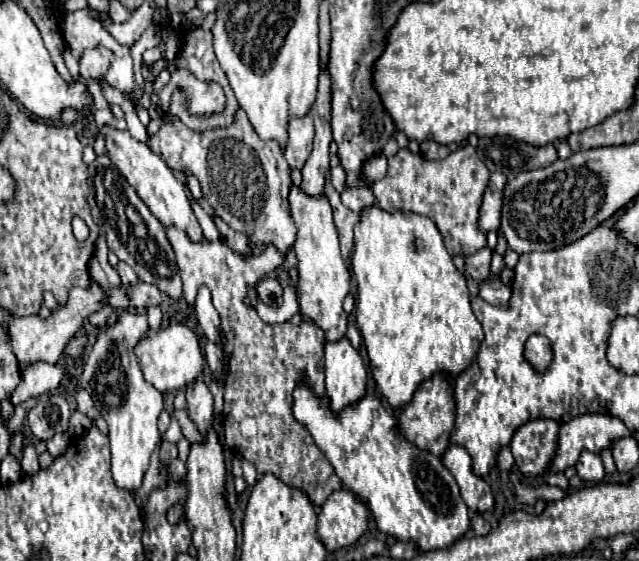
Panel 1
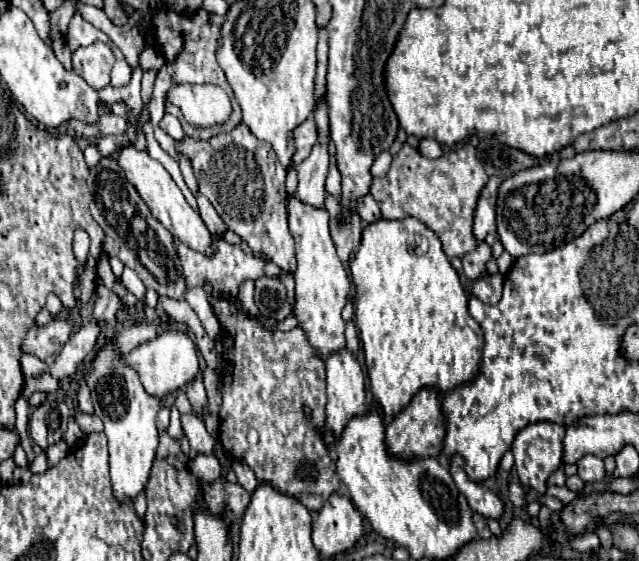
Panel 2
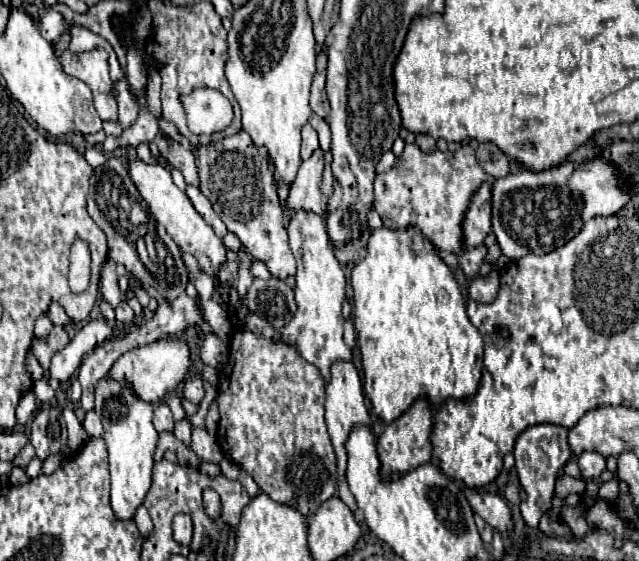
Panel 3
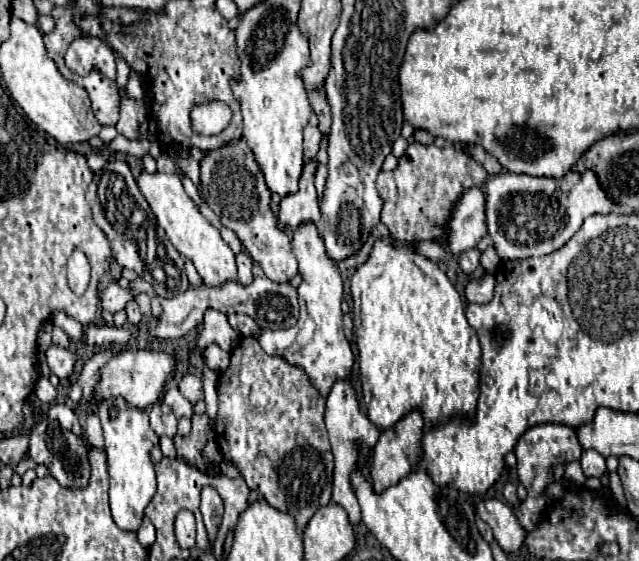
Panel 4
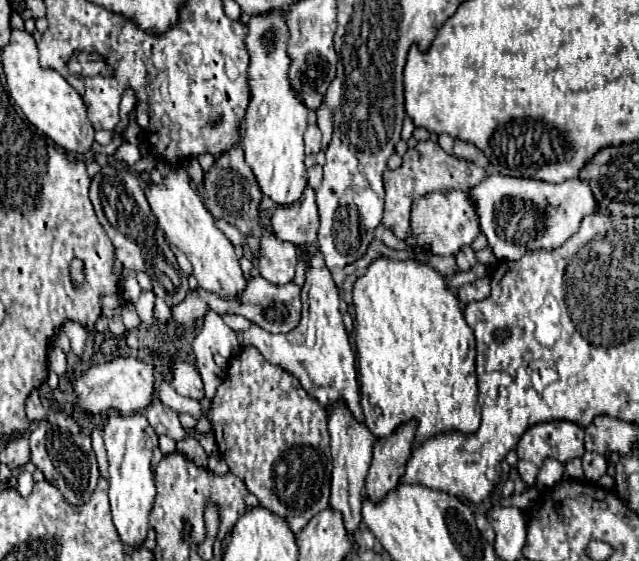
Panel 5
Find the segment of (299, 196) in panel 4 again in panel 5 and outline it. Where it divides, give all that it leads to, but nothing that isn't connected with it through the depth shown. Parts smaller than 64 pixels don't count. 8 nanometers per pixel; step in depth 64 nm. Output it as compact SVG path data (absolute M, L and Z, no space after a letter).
M306 186L304 196L292 208L276 208L268 230L282 242L294 246L314 244L318 234L318 208L314 190Z

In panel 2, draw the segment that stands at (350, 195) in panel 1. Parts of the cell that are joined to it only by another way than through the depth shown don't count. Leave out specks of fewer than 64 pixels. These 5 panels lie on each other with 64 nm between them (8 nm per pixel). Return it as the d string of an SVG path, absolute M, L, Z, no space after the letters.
M370 194L364 196L364 200L358 200L358 202L356 202L354 212L357 213L364 222L368 222L368 224L378 222L378 216L380 216L379 206Z

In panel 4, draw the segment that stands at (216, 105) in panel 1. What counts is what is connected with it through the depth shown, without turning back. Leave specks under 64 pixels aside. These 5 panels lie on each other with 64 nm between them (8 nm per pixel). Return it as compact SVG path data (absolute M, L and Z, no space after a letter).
M210 102L192 110L194 130L200 134L218 134L230 122L230 110L222 102Z

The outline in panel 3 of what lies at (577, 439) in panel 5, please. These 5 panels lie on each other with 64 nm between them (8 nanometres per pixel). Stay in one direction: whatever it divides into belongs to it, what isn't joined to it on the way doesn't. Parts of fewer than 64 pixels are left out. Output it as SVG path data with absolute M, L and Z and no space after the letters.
M536 424L536 426L526 428L514 444L514 458L516 458L516 470L518 470L520 484L528 494L526 506L520 506L522 520L526 522L526 526L538 528L540 518L552 510L554 482L556 482L558 470L568 460L576 458L568 446L568 430L562 426L554 426L554 424Z

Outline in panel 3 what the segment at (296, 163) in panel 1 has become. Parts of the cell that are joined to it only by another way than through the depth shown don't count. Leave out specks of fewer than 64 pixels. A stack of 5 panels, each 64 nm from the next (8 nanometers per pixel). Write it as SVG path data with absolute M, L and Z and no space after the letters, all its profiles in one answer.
M306 124L302 128L302 160L308 160L316 148L318 148L318 134L310 124Z

